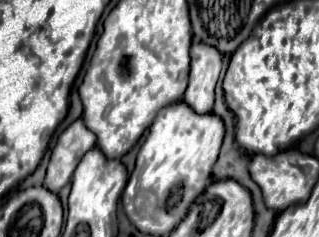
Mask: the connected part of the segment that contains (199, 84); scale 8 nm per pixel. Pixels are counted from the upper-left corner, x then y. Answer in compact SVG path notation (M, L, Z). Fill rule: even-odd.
M192 44L190 84L184 94L184 102L196 114L210 114L214 106L214 88L222 70L222 54L208 44Z

